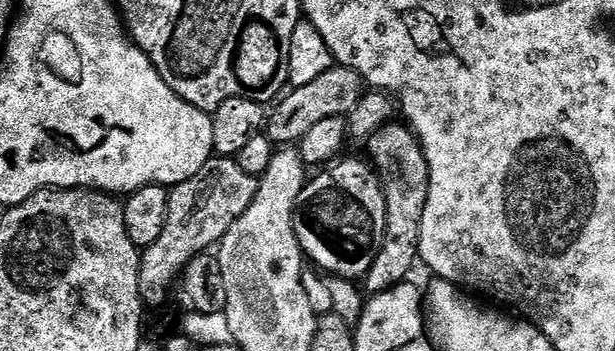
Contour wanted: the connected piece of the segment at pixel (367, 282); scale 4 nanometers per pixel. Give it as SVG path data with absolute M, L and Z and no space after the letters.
M387 124L381 127L366 142L369 152L372 153L371 165L384 188L386 212L388 213L388 223L384 229L384 238L380 242L380 250L372 262L372 267L362 278L363 289L369 295L389 290L391 286L397 286L399 282L405 281L411 275L408 273L411 272L412 265L417 265L418 262L422 212L426 208L428 199L427 191L424 191L422 187L421 175L419 178L418 175L412 174L412 166L408 162L410 154L416 154L418 158L423 157L424 149L420 147L420 139L407 125L394 125Z

